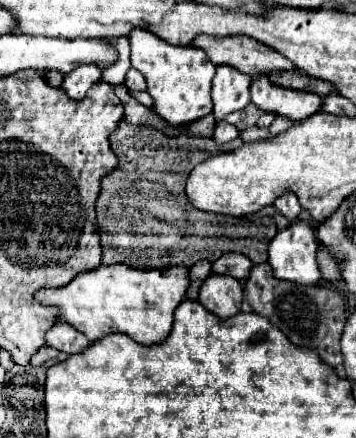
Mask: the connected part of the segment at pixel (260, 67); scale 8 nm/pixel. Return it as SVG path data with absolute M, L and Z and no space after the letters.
M201 35L201 39L195 39L193 45L203 49L213 65L229 65L251 77L259 73L297 69L281 53L241 35L233 35L229 39L205 39Z

